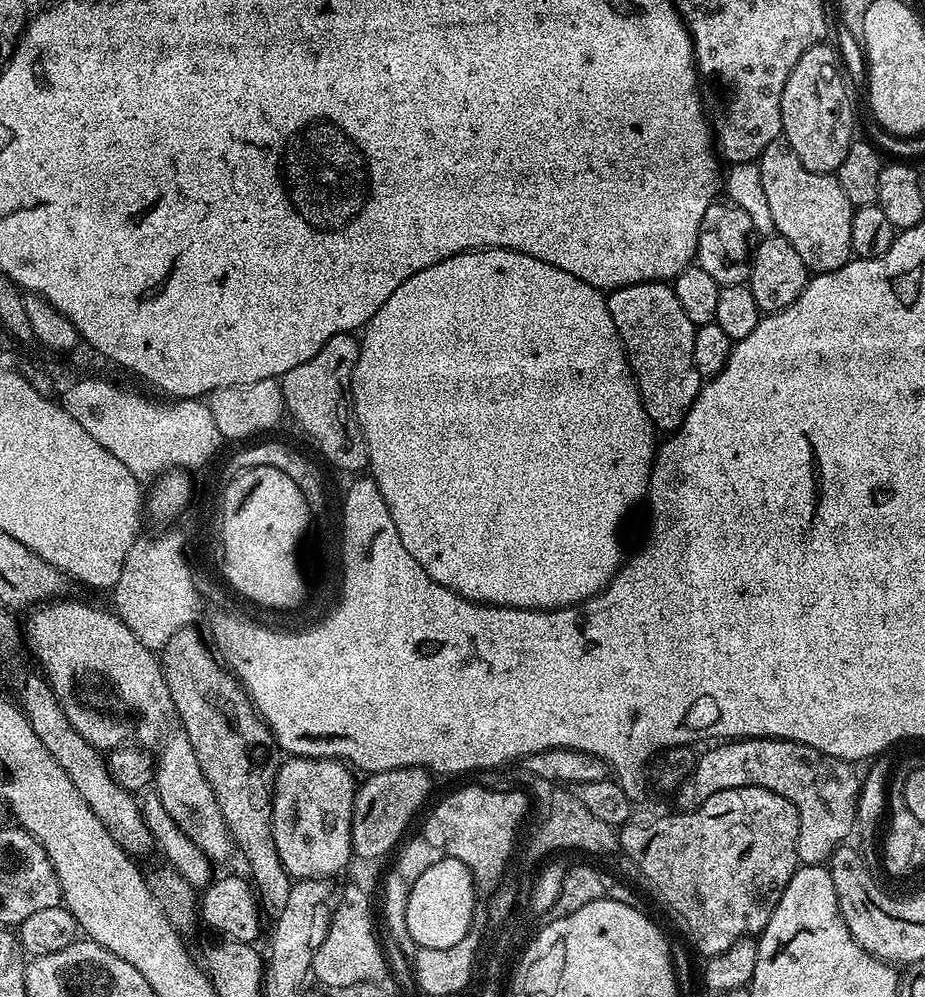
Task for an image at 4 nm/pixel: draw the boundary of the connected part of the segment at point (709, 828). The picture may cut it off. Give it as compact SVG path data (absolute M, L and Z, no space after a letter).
M742 786L734 790L722 790L722 794L713 794L711 798L706 798L702 806L698 806L689 812L673 811L673 816L660 816L657 820L652 820L649 824L636 824L629 822L619 829L618 848L625 852L630 859L636 863L636 868L660 891L660 896L684 919L684 924L688 927L690 935L696 939L696 948L704 958L710 956L721 956L730 946L734 946L736 940L755 937L763 932L766 922L774 914L786 886L790 886L790 878L794 878L798 861L796 859L796 847L798 846L798 810L782 794L774 794L774 790L762 790L758 786Z

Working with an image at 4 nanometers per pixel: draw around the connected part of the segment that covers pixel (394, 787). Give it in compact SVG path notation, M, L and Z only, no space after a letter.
M399 768L373 772L363 779L359 781L352 811L352 851L364 860L376 860L401 843L400 835L416 811L429 803L433 777L427 768Z

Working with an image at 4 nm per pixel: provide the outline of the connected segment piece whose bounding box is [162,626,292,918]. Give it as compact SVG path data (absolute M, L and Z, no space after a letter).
M189 626L177 630L163 646L162 667L166 686L170 690L170 698L174 698L174 706L186 730L186 738L190 738L190 746L194 746L194 758L198 758L198 766L202 766L202 774L206 782L210 782L210 790L214 790L232 841L237 851L239 853L241 851L248 862L251 874L249 877L261 909L265 915L270 914L269 917L275 918L285 909L292 885L291 877L278 858L272 834L273 786L276 784L277 770L280 768L282 758L272 732L261 719L239 680L217 659L209 641L205 637L204 641L194 629L195 627Z

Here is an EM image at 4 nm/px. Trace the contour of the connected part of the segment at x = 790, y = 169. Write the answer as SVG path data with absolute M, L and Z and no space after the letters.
M780 142L766 146L758 163L762 191L766 193L776 232L798 250L809 273L833 272L848 263L852 256L850 222L854 206L850 198L846 198L835 175L806 170L792 149Z

